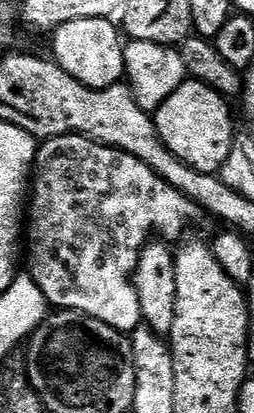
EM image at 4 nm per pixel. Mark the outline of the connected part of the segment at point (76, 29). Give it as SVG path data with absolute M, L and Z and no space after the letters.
M84 18L83 20L64 22L58 28L53 29L53 36L53 59L65 72L72 74L72 78L76 78L84 86L107 88L119 83L123 77L122 49L124 40L113 19Z

